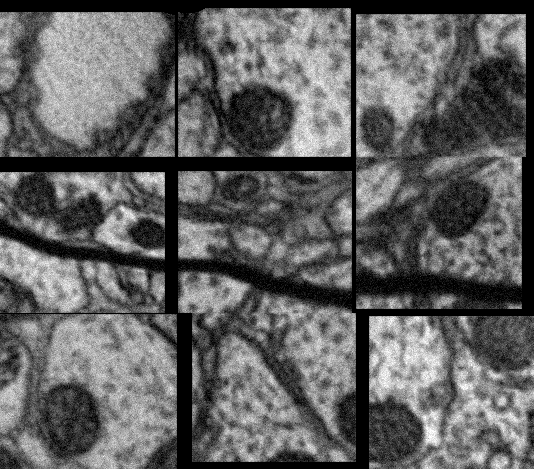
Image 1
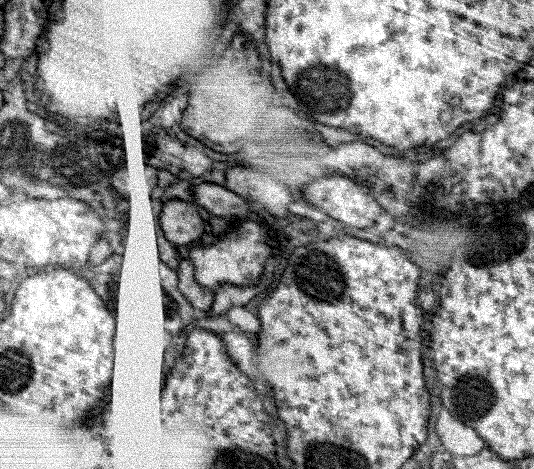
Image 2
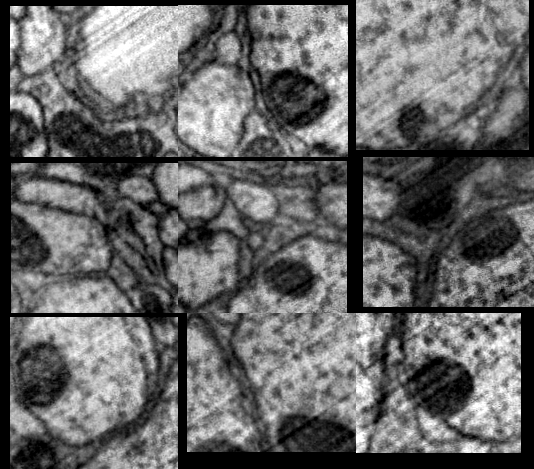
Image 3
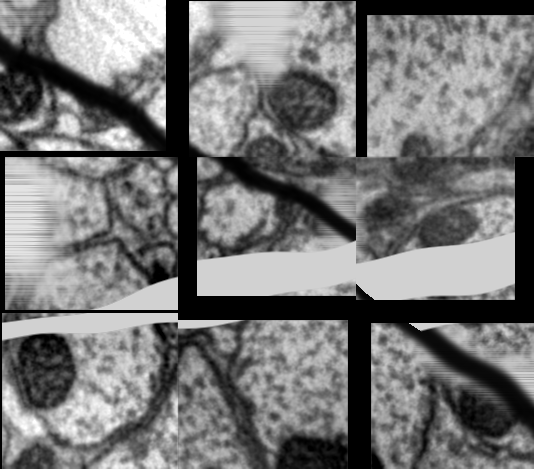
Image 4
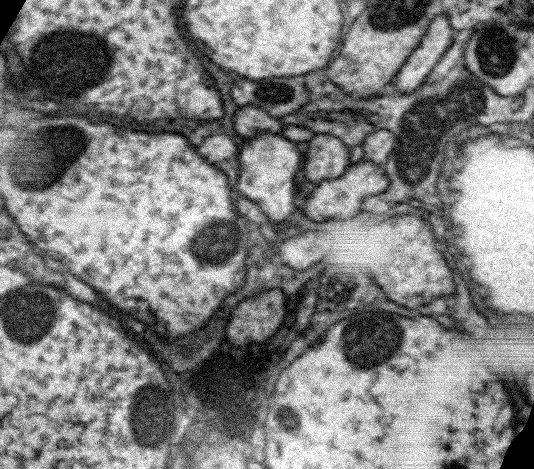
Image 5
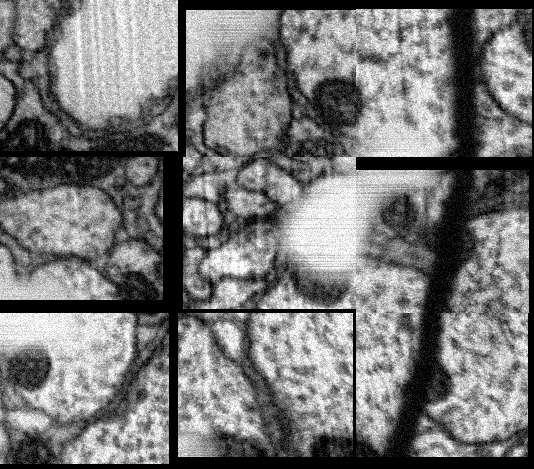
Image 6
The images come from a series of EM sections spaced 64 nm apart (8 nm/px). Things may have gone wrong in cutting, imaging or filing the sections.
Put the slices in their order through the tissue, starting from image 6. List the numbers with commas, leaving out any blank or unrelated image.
6, 2, 5, 3, 4, 1

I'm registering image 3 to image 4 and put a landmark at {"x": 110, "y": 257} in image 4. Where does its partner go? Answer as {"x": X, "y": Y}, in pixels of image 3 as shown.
{"x": 107, "y": 291}

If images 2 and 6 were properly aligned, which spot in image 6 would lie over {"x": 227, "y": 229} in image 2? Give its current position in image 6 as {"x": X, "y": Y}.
{"x": 242, "y": 227}

